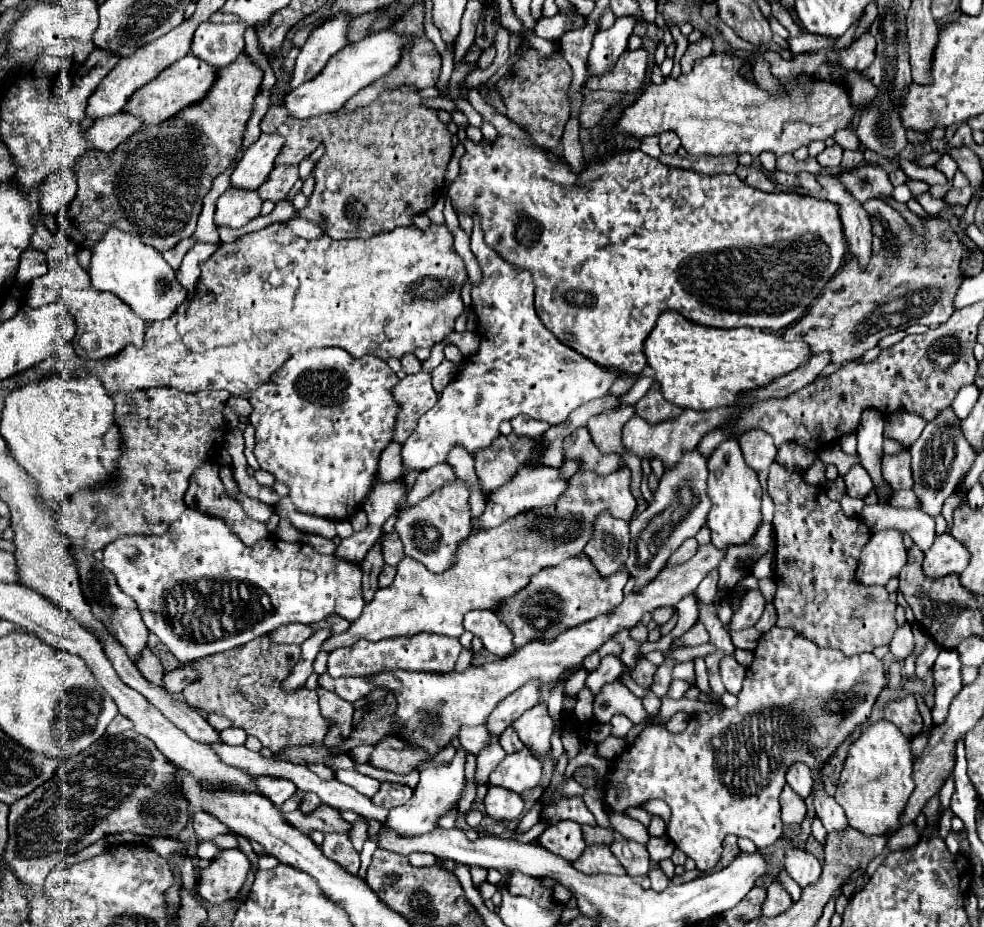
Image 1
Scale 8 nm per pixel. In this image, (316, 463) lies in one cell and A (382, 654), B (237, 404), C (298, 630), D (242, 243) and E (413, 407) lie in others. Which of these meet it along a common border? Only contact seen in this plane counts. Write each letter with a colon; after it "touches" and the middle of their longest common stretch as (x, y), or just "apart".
A: apart
B: touches (250, 406)
C: apart
D: touches (318, 347)
E: touches (400, 408)

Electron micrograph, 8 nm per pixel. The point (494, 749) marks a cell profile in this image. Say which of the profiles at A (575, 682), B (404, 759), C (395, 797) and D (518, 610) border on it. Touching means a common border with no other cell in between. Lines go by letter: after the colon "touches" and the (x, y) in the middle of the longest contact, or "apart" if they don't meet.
A: apart
B: apart
C: apart
D: apart

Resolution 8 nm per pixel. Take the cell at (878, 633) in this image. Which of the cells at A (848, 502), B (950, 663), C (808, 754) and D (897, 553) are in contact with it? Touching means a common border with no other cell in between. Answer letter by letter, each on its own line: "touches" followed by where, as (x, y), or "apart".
A: touches (845, 513)
B: apart
C: touches (820, 645)
D: touches (857, 566)

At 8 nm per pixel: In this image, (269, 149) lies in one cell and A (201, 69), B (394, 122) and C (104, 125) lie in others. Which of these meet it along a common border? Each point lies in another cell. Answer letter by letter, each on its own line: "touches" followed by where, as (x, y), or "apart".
A: apart
B: touches (276, 133)
C: apart

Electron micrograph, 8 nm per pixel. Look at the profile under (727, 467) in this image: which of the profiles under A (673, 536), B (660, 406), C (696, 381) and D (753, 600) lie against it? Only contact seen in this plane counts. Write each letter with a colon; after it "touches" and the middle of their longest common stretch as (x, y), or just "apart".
A: touches (706, 491)
B: apart
C: apart
D: apart

